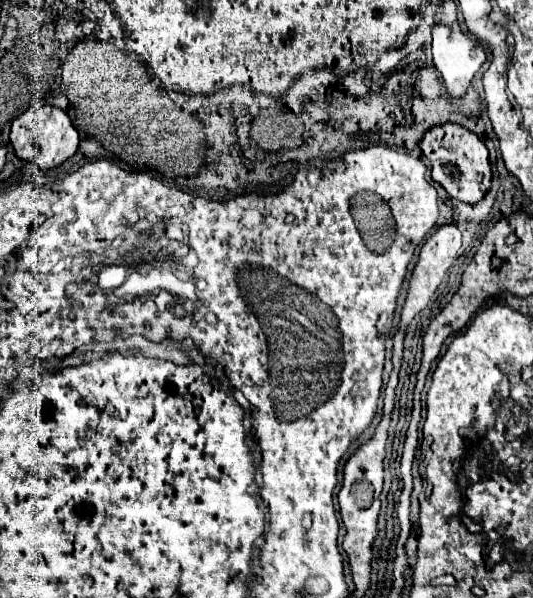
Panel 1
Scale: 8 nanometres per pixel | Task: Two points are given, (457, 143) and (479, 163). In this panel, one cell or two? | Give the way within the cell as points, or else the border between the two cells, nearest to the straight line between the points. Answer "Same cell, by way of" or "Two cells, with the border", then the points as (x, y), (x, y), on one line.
Same cell, by way of (470, 152)

